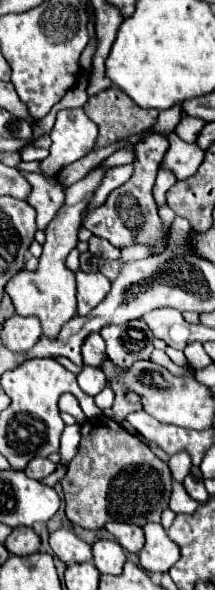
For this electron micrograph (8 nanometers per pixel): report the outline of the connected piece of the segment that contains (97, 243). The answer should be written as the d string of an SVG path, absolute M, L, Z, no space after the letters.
M92 236L88 241L89 251L99 257L110 260L117 260L120 250L112 246L107 240Z

